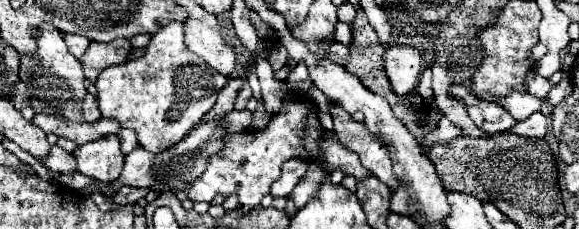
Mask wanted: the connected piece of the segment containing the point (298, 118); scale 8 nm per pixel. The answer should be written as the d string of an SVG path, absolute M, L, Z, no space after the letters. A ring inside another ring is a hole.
M291 95L289 99L283 101L283 109L271 117L265 129L247 129L243 133L227 135L225 147L219 151L219 155L209 159L203 177L197 179L191 189L177 191L177 197L181 201L185 199L211 201L217 193L225 197L237 193L241 213L249 213L269 193L271 183L281 175L281 165L293 157L301 157L305 161L317 161L329 173L339 169L345 175L353 175L357 181L363 181L371 175L371 171L359 163L359 157L339 143L333 131L323 129L319 121L317 103L309 99L297 99L295 95Z

